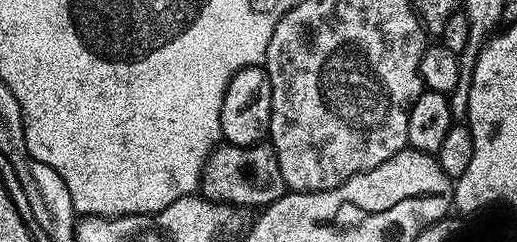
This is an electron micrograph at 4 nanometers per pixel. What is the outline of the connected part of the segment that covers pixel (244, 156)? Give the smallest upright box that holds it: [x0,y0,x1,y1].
[199,143,287,209]

